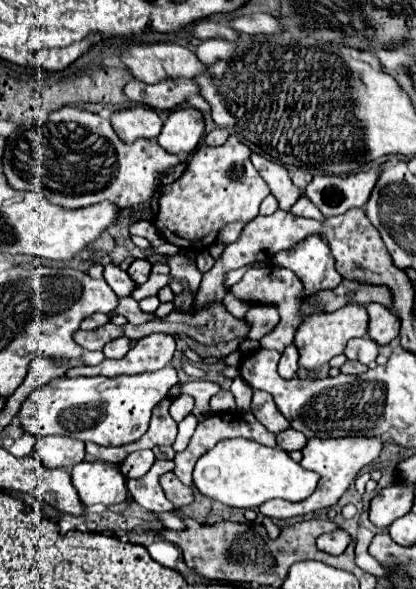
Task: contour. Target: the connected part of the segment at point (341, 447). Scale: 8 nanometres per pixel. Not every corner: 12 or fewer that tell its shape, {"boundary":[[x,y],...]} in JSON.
{"boundary":[[311,438],[303,468],[319,488],[301,504],[269,500],[267,518],[331,508],[363,466],[381,452],[379,438]]}

